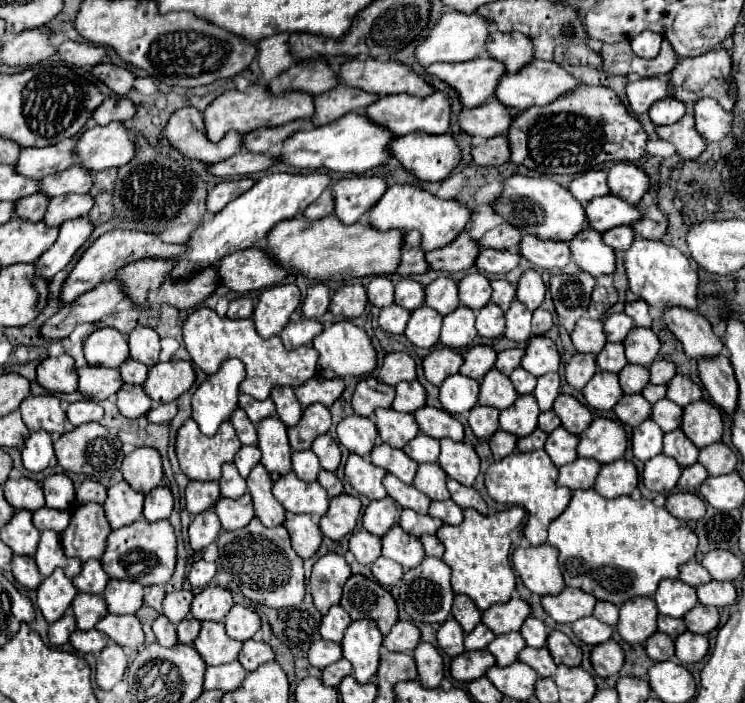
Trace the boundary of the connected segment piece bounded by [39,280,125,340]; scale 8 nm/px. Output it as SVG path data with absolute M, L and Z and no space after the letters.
M105 280L97 288L81 294L71 304L63 306L55 316L45 320L39 328L39 336L45 340L63 340L69 332L85 322L97 322L111 314L115 306L125 298L121 284Z

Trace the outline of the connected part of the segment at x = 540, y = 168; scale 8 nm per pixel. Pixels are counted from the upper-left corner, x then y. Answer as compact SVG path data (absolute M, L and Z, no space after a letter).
M585 86L545 106L523 110L507 132L511 162L541 174L583 174L599 162L639 162L645 154L647 134L611 88Z

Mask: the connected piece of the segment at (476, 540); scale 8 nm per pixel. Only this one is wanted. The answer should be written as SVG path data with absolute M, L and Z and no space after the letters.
M513 506L509 510L497 512L495 516L483 516L471 508L463 510L465 518L457 526L441 526L437 532L437 538L445 546L443 560L451 568L451 586L455 594L469 596L475 606L485 612L491 604L507 602L511 600L511 594L515 590L515 572L509 560L511 550L511 530L515 530L523 518L525 510L519 506Z

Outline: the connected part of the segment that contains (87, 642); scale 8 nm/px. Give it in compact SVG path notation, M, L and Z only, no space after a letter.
M93 628L93 630L87 630L87 632L75 630L71 634L71 640L69 642L81 654L97 654L97 652L101 652L107 646L107 640L109 638L103 632L99 632L99 630Z

